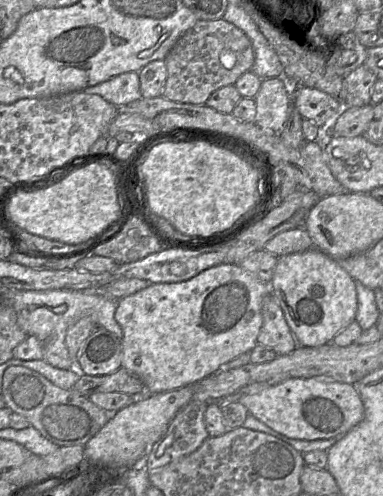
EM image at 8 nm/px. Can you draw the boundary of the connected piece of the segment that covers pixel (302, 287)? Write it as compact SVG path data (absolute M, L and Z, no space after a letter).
M309 249L278 257L270 283L270 292L282 309L297 346L318 347L332 343L338 333L356 320L358 302L355 280L338 264L337 260L319 249Z

